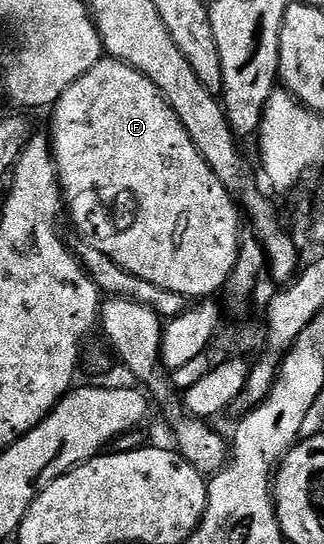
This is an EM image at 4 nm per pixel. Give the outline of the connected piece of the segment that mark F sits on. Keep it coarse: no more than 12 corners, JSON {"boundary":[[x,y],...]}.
{"boundary":[[102,58],[54,106],[78,236],[212,298],[242,214],[166,98]]}

